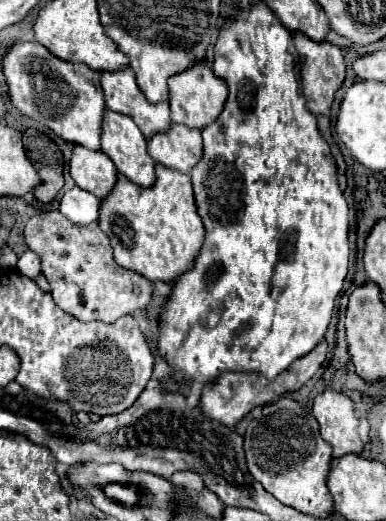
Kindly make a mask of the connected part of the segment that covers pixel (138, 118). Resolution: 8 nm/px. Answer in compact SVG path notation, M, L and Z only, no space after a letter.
M131 67L117 73L101 73L101 85L107 107L121 115L129 115L147 139L155 133L165 133L171 127L169 103L149 103L137 87Z

